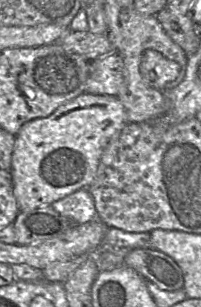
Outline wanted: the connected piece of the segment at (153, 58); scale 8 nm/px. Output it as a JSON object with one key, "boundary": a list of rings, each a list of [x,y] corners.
{"boundary":[[[155,50],[143,53],[140,70],[146,82],[158,90],[171,89],[181,82],[185,74],[184,67]]]}

